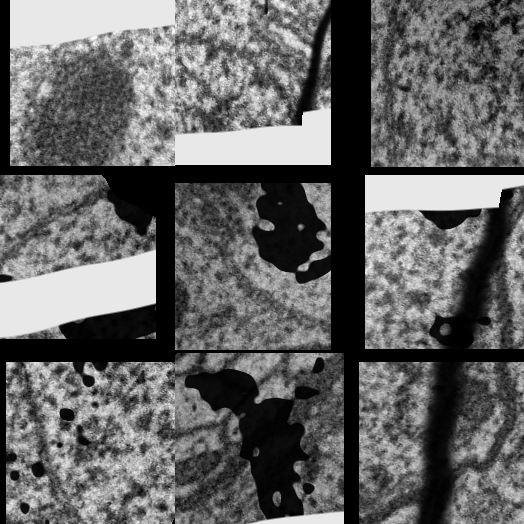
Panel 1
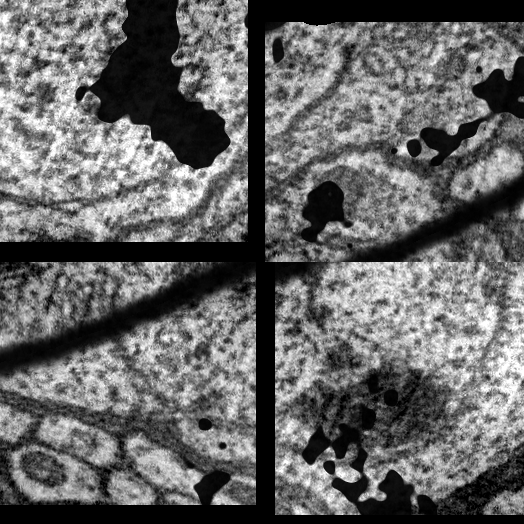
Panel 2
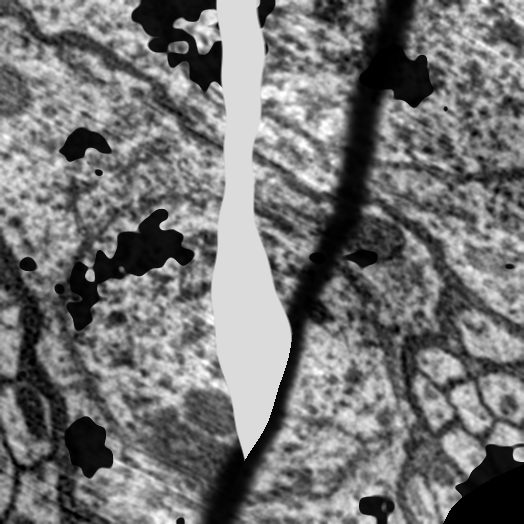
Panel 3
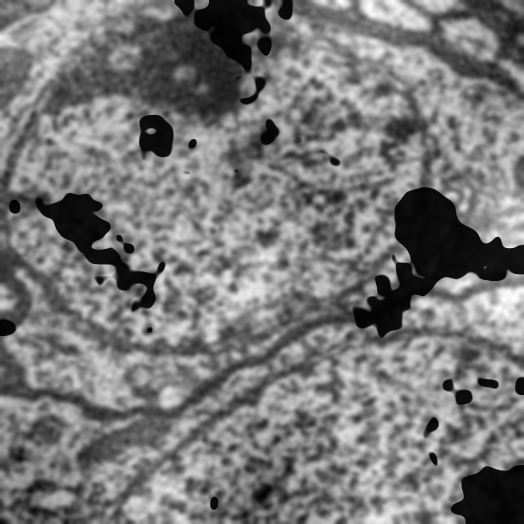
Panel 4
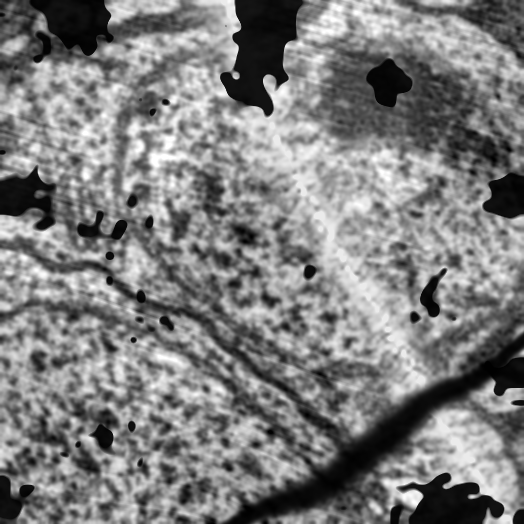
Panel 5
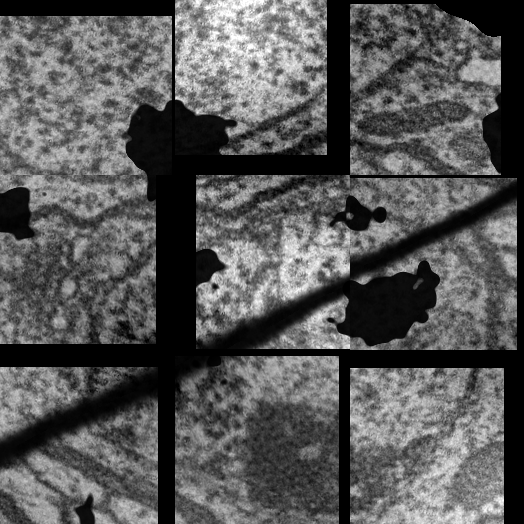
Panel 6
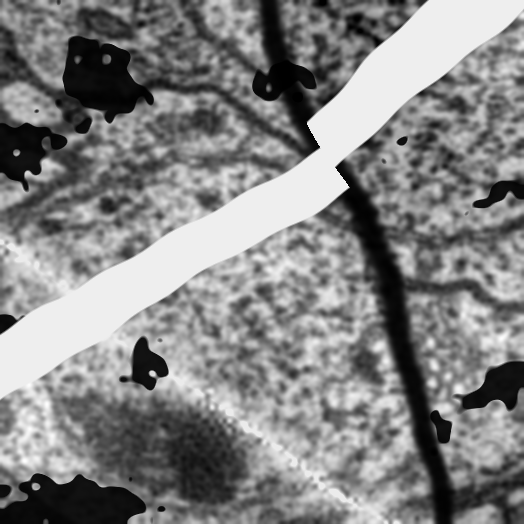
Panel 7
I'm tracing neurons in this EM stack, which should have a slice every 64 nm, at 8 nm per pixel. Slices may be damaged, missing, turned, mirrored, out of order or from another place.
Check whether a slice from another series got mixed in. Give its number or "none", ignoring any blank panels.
none

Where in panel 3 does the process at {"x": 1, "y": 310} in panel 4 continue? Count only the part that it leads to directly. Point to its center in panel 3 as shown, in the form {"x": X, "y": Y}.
{"x": 446, "y": 369}

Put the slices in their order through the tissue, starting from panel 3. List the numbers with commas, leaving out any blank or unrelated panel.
3, 2, 1, 7, 5, 6, 4

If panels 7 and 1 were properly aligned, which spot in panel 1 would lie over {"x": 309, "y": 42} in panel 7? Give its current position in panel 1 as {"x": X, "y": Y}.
{"x": 498, "y": 146}

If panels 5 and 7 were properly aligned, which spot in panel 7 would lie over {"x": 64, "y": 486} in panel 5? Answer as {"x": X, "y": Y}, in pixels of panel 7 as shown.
{"x": 483, "y": 90}

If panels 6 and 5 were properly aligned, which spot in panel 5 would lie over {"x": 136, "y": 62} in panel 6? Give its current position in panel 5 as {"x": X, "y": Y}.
{"x": 93, "y": 467}

